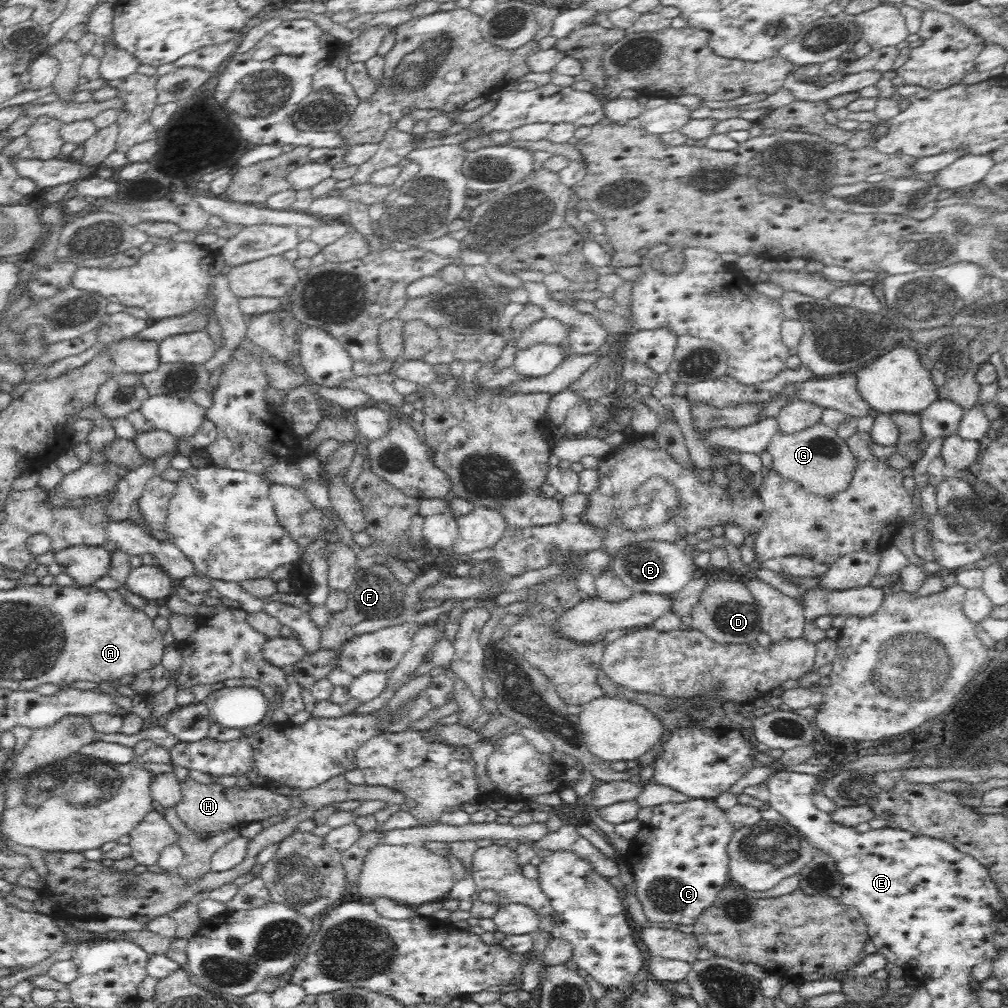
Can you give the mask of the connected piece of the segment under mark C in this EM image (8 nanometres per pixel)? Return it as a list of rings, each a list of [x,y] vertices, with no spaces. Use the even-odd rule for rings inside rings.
[[[712,799],[664,803],[653,808],[650,822],[641,824],[641,829],[636,837],[629,841],[629,849],[624,854],[630,862],[634,896],[639,900],[642,913],[649,924],[671,922],[692,926],[703,910],[711,906],[716,894],[730,883],[730,859],[727,848],[734,831],[726,813],[718,808]]]

